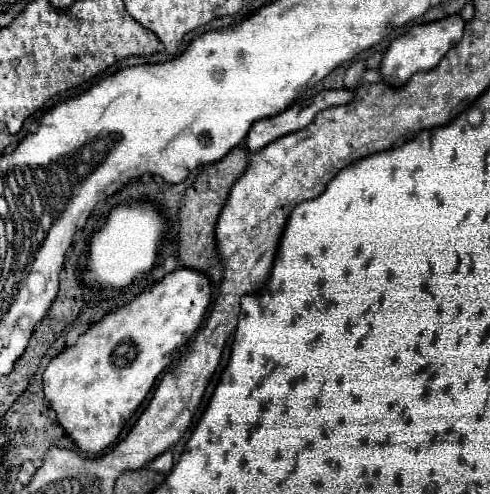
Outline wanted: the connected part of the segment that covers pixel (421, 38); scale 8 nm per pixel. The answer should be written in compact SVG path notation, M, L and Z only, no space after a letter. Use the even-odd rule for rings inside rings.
M451 15L451 17L445 17L441 21L415 25L405 35L393 39L387 53L383 55L383 61L381 61L381 67L379 67L383 83L399 87L399 85L405 85L411 79L411 75L415 75L419 71L433 69L445 57L445 53L455 43L459 43L459 39L463 35L463 27L465 27L465 23L463 23L461 15Z

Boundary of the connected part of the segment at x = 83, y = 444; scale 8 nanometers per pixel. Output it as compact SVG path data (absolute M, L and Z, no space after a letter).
M177 267L173 273L165 275L157 285L153 285L151 289L143 291L141 295L137 295L131 303L127 303L125 307L117 309L115 313L105 315L97 325L89 327L89 329L79 337L79 341L77 341L75 347L63 349L63 351L47 365L47 369L45 369L45 373L43 373L43 391L45 391L45 397L47 397L47 401L49 401L49 407L57 413L57 423L65 429L65 433L73 439L73 443L75 443L83 453L87 453L87 455L97 455L97 453L101 453L103 449L107 449L107 447L119 437L119 433L121 433L121 429L125 427L125 423L131 419L131 415L139 409L139 405L143 403L143 399L147 397L147 393L153 389L153 385L155 385L155 381L157 381L157 375L173 361L175 349L183 347L183 345L195 335L195 331L199 329L199 325L203 323L205 311L207 311L207 307L209 307L209 299L211 299L211 285L209 285L207 277L203 277L203 273L193 273L193 269L179 269L179 267Z

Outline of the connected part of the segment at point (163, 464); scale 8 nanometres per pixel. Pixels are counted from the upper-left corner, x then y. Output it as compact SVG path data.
M165 451L163 455L159 455L155 461L151 461L151 463L149 463L149 467L167 475L167 473L171 471L171 467L173 467L173 457L171 457L171 451Z

